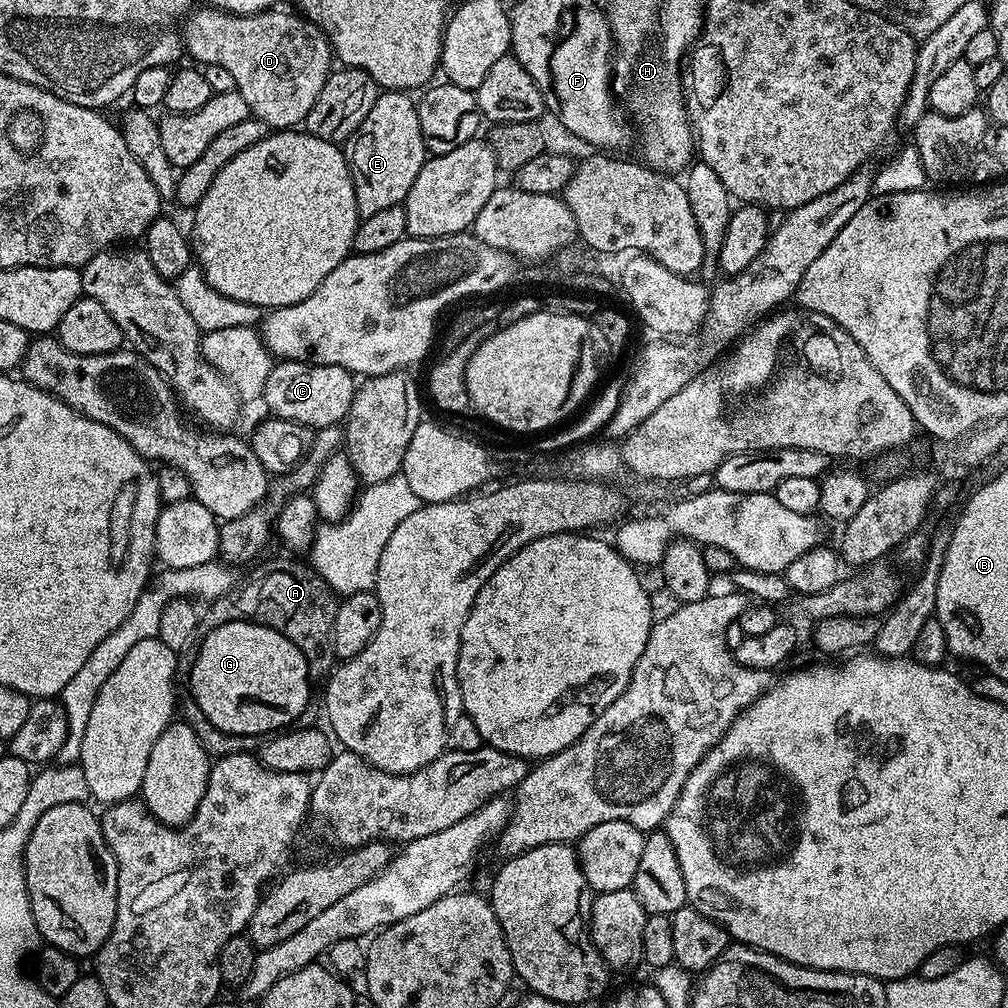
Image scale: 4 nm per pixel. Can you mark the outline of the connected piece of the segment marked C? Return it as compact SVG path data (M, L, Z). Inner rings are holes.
M280 360L273 363L266 379L262 404L278 420L304 424L313 430L340 424L354 402L357 381L353 373L333 364L305 364L302 360Z

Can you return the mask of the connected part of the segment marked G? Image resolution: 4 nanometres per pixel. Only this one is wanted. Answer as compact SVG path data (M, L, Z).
M231 620L226 626L210 630L199 641L196 648L196 661L190 677L190 694L194 702L206 714L206 718L218 730L235 736L249 738L267 737L279 733L296 720L308 708L308 659L280 632L279 627L258 624L250 620Z

